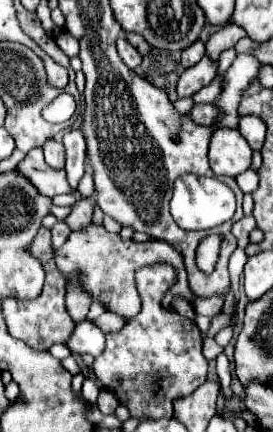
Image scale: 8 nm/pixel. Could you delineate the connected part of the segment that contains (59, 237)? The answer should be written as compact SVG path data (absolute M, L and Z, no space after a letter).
M58 221L52 227L52 245L54 245L54 249L58 249L68 239L68 235L70 235L70 229L66 227L66 223L64 221Z

